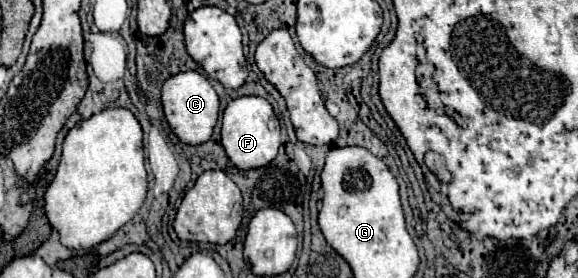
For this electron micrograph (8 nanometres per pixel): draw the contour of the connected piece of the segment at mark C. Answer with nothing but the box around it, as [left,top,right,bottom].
[162,70,220,144]

